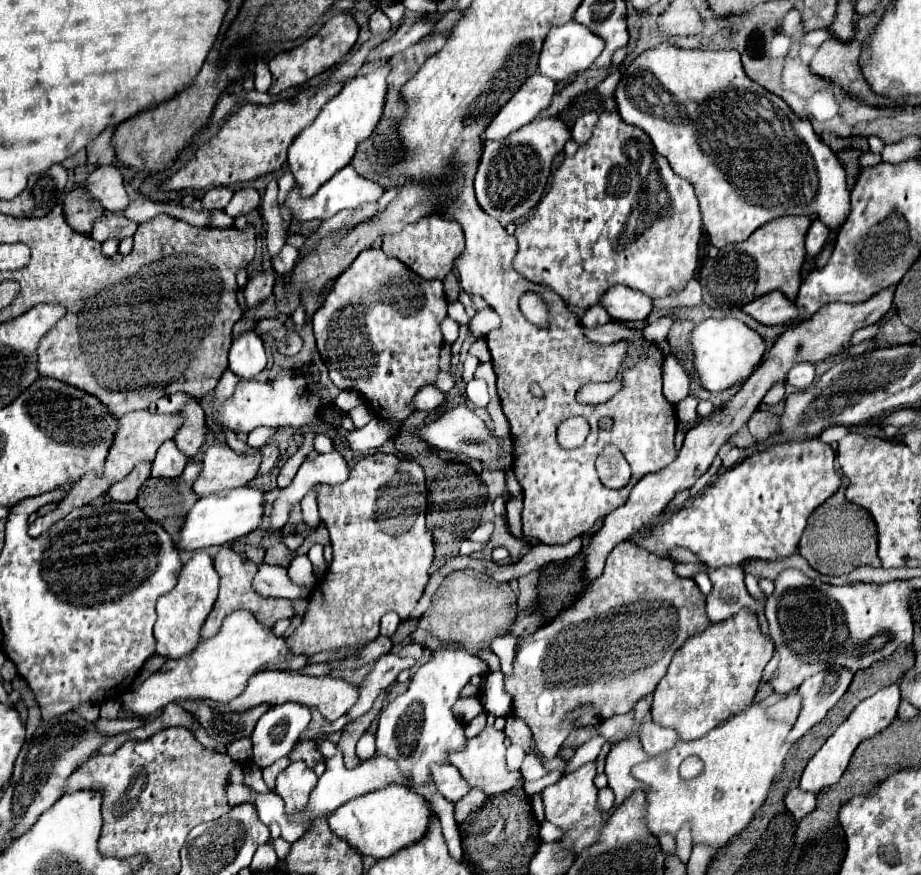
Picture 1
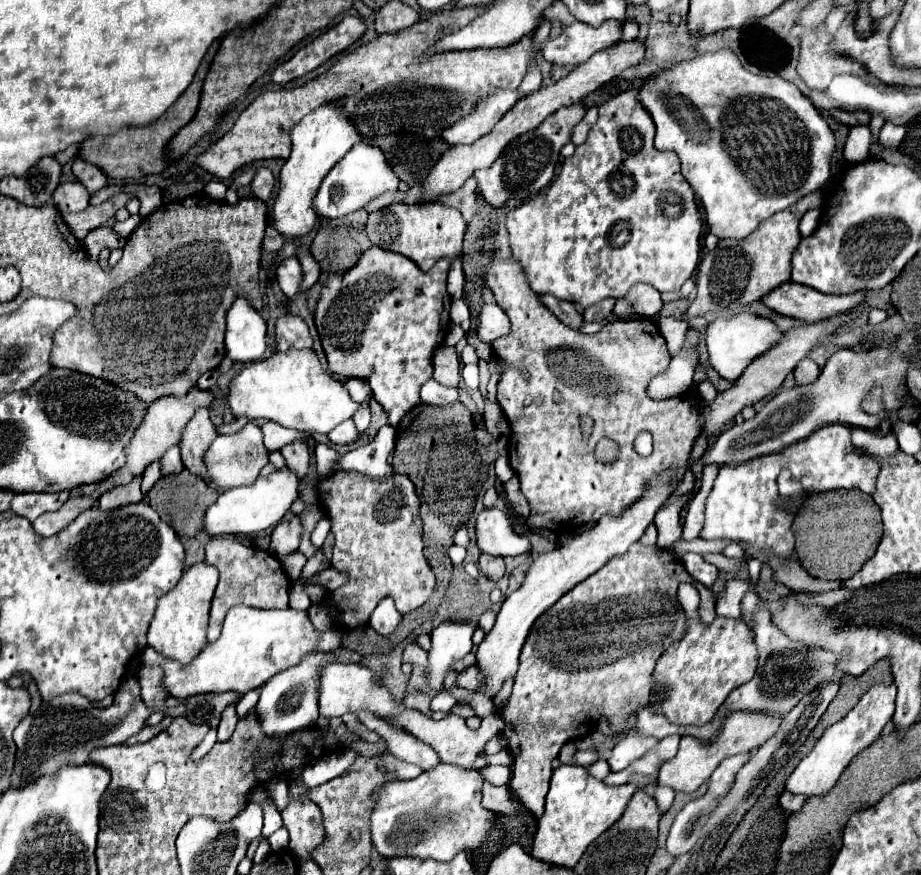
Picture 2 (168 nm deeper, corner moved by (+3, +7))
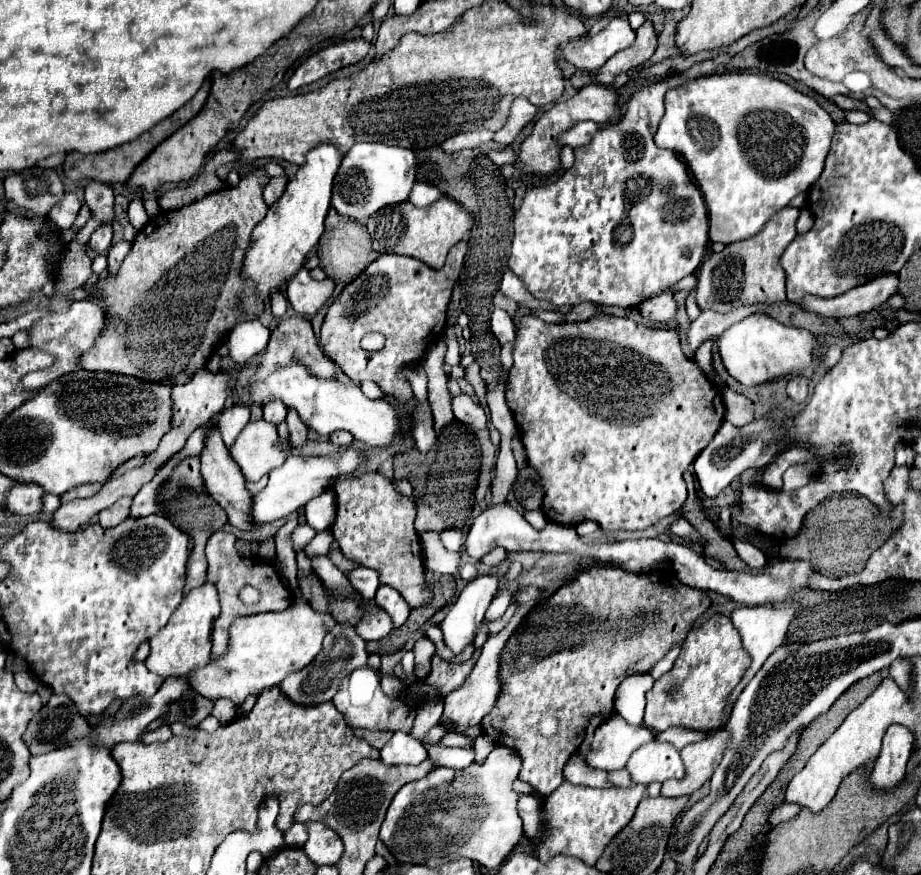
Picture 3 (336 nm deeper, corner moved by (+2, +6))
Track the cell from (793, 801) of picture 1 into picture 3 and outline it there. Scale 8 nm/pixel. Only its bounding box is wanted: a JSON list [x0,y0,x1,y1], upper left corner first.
[769,802,799,826]

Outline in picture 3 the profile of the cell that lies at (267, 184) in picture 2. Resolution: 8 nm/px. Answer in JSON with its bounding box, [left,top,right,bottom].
[263,176,289,206]

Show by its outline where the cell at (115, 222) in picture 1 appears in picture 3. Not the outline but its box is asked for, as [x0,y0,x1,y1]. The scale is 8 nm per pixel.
[107,240,131,276]

